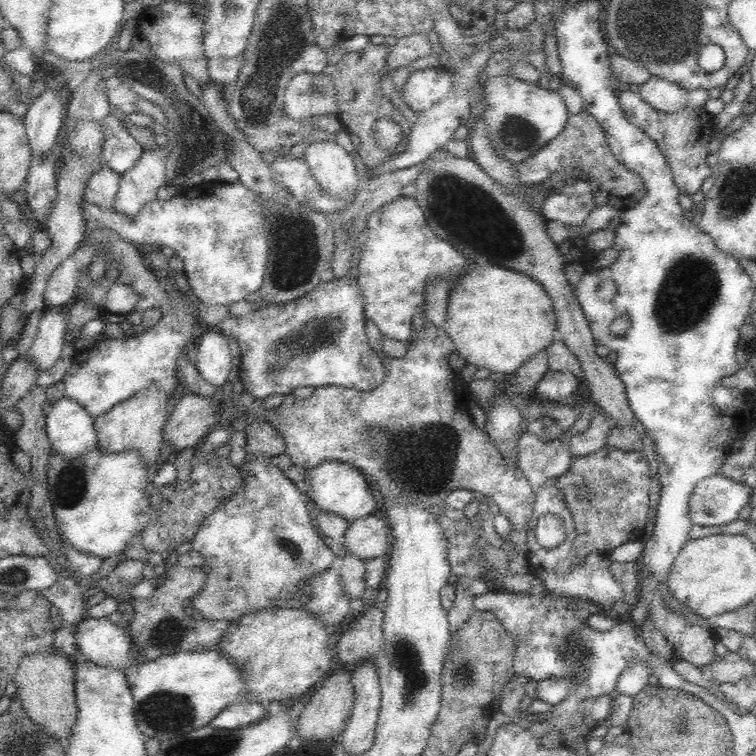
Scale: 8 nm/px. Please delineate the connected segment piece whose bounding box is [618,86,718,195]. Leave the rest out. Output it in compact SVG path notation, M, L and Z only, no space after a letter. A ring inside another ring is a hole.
M628 86L620 88L618 100L628 122L635 124L656 142L657 148L663 154L672 172L674 183L680 190L680 194L697 193L698 190L701 190L706 178L717 174L716 168L709 168L706 164L709 142L718 136L718 133L713 123L713 115L708 113L704 107L664 114L652 108L638 93L628 89Z

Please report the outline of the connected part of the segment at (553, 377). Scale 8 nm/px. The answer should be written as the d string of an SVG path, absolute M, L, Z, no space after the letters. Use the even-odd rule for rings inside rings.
M549 370L538 382L533 396L541 401L550 400L554 402L568 398L580 386L578 377L580 375L574 375L570 371L554 372Z

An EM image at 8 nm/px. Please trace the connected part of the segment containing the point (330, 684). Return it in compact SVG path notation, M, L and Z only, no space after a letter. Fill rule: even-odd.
M334 667L321 682L322 686L310 698L304 700L308 702L294 728L294 732L304 739L330 739L343 734L343 730L346 728L346 724L348 724L349 716L355 706L355 689L351 680L352 672L348 672L346 668L336 670L336 672L332 672L332 670L334 670Z

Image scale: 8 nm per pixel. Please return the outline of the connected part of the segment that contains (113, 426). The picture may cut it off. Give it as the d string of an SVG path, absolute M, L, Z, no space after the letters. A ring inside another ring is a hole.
M152 386L138 394L116 404L114 408L107 410L94 418L94 428L97 437L97 448L104 454L114 454L126 451L138 453L146 466L154 464L160 456L161 448L165 440L162 429L169 415L167 394Z

